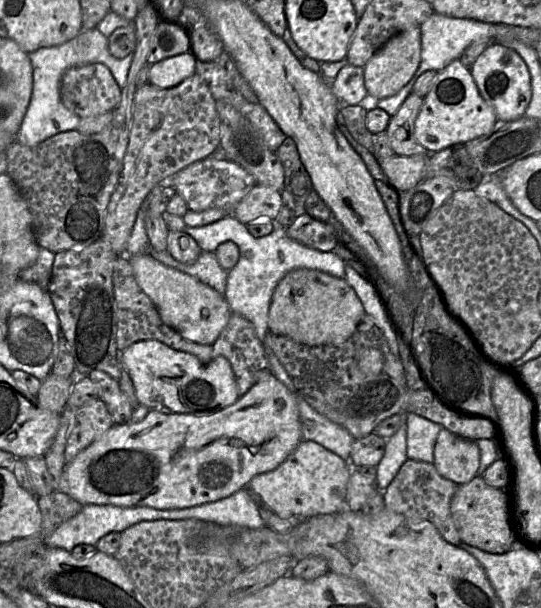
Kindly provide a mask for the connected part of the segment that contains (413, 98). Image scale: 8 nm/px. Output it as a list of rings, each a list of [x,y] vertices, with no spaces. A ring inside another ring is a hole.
[[[411,92],[396,114],[391,116],[386,133],[396,155],[428,154],[415,137],[415,120],[423,105],[423,98]]]

